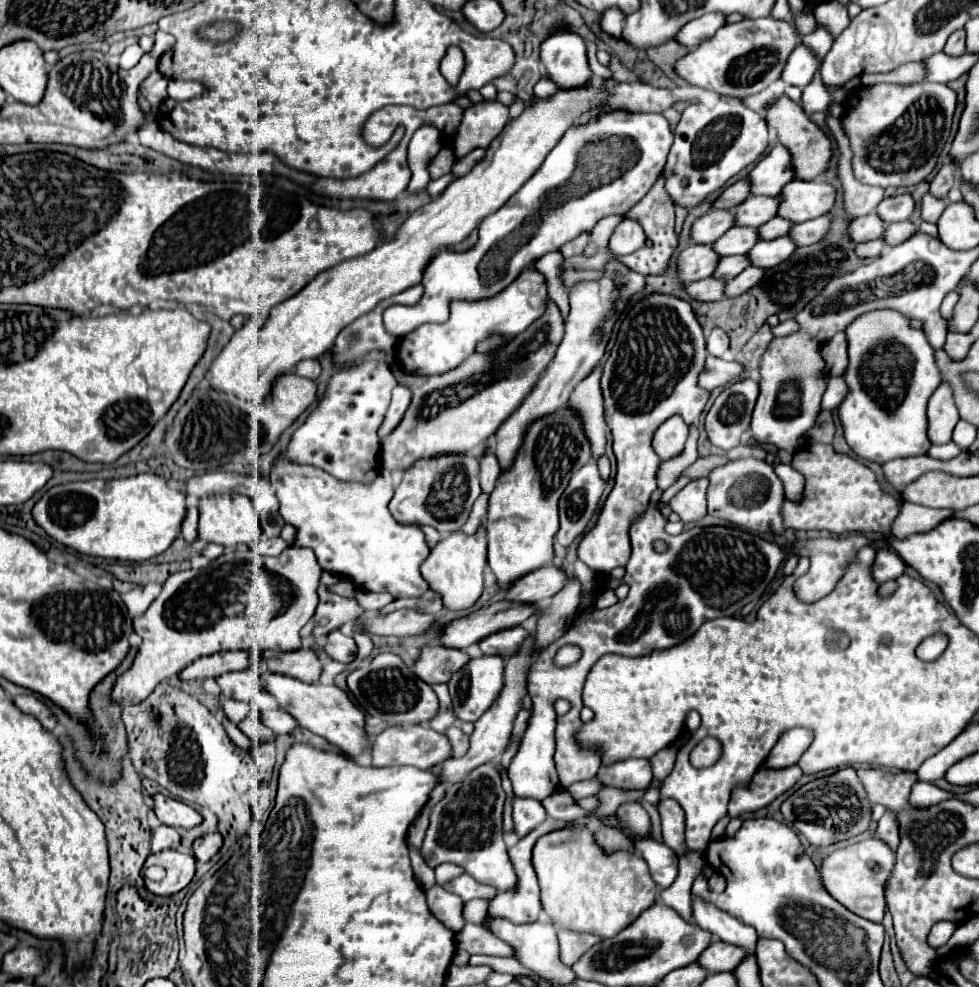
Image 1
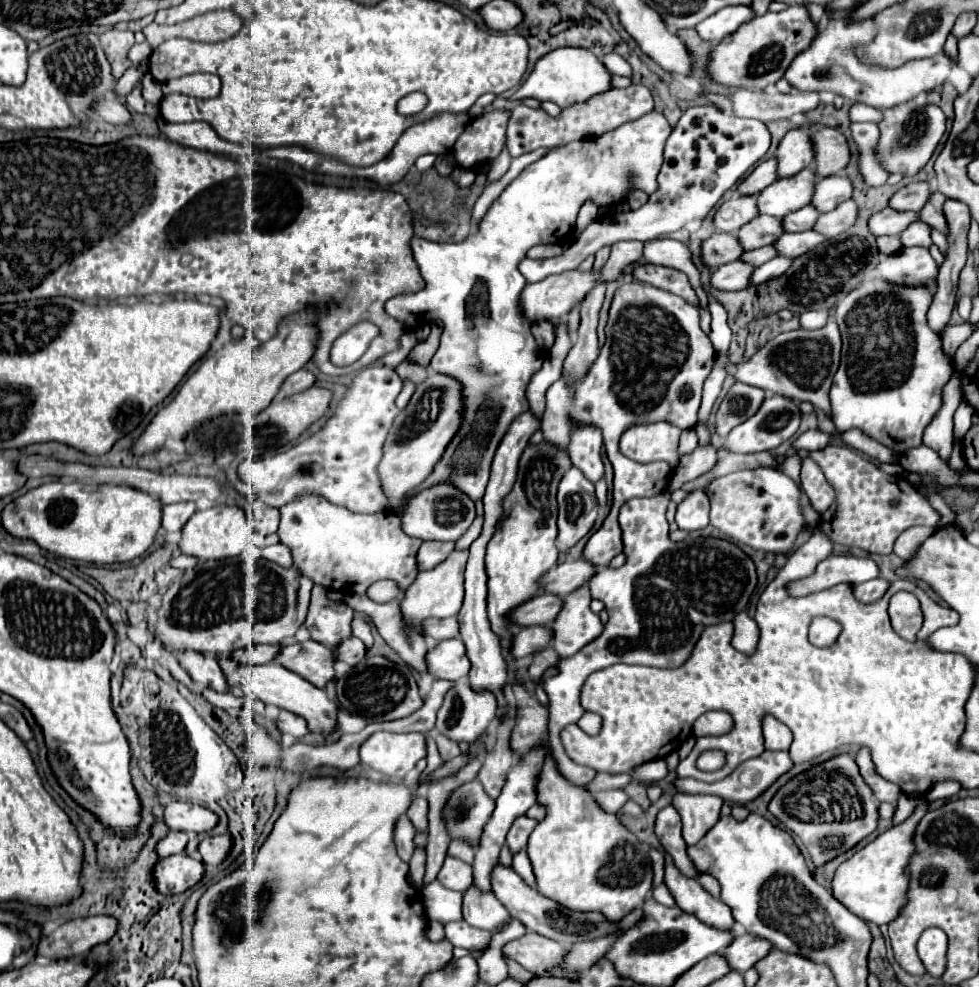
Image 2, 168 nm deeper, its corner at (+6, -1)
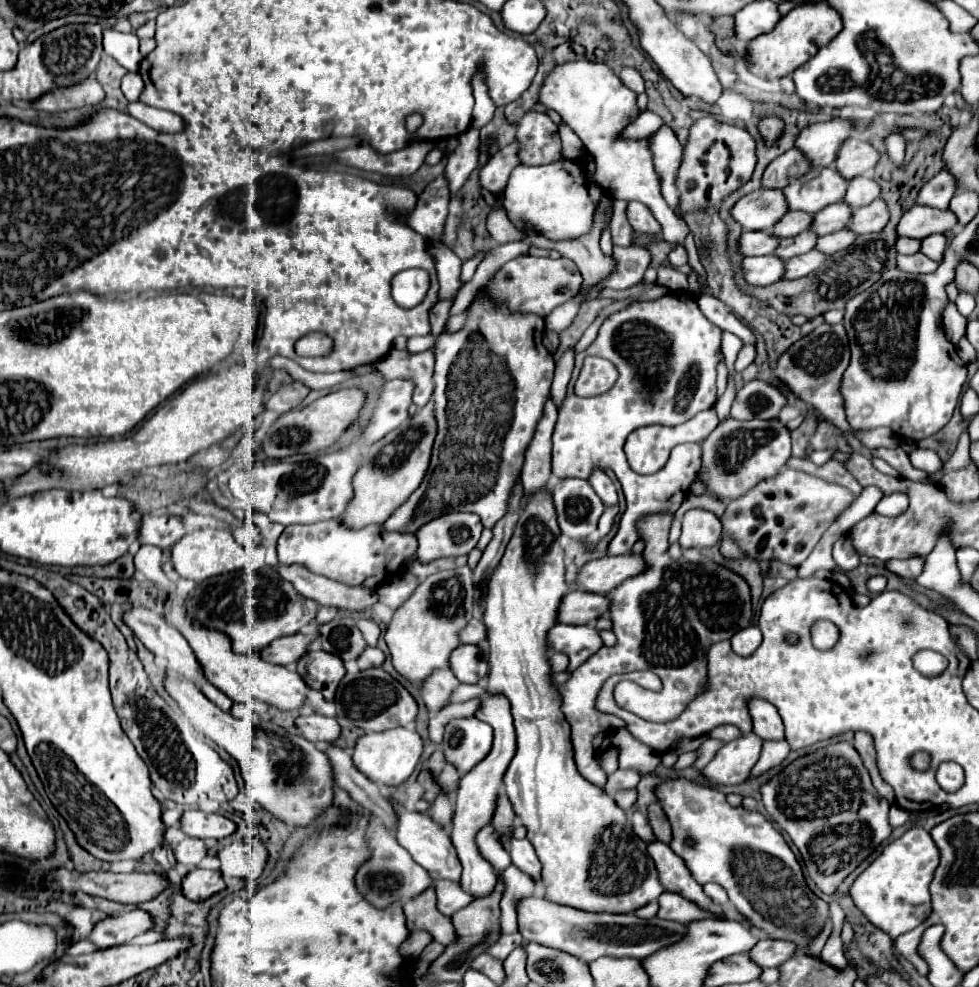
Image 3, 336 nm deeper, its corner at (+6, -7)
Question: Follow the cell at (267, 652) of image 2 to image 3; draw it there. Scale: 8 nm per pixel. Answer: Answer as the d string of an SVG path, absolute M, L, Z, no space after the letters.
M293 633L287 637L279 637L261 651L261 657L279 665L293 665L307 653L307 647L313 639L317 639L317 633L315 635Z

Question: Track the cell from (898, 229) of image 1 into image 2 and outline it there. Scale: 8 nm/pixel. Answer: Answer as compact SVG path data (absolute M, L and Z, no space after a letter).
M913 221L901 235L899 241L903 247L913 247L913 245L923 245L929 247L931 245L931 237L929 237L929 225L923 221Z

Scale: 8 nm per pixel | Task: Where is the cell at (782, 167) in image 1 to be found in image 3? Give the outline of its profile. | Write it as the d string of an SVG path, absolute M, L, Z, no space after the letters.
M831 119L827 123L815 123L801 131L797 137L797 149L803 149L803 153L811 157L813 167L831 165L853 129L853 119Z

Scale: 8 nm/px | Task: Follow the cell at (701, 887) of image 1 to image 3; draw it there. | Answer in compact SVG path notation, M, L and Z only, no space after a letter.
M651 803L651 805L647 807L647 819L649 819L649 825L651 825L655 837L657 837L659 841L663 841L663 843L669 843L673 833L671 833L671 825L669 825L669 821L667 821L661 805Z

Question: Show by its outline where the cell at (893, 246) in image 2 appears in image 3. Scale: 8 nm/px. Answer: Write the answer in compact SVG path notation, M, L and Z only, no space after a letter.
M901 237L897 241L897 253L915 253L921 249L921 239L909 239L909 237Z

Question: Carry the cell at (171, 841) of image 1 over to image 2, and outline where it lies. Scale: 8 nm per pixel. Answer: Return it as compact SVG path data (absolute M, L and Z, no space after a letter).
M169 831L169 833L157 843L155 853L157 853L159 857L167 857L167 855L173 855L173 853L183 853L187 841L189 841L187 833L181 833L181 831Z

